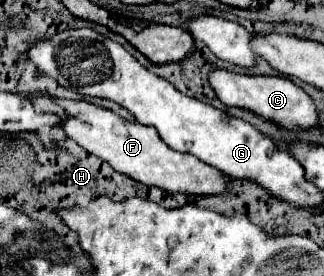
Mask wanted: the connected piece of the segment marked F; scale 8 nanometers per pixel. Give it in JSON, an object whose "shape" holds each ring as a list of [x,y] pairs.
{"shape":[[[32,95],[36,101],[36,109],[48,109],[64,117],[64,133],[68,139],[82,145],[90,155],[96,155],[110,163],[116,171],[126,173],[128,177],[144,183],[154,185],[170,193],[184,193],[184,195],[220,195],[226,193],[230,187],[230,177],[220,173],[216,167],[210,167],[196,159],[194,155],[184,155],[170,149],[158,131],[150,125],[140,125],[126,121],[112,113],[110,109],[96,107],[86,101],[70,101],[70,99],[54,99],[46,95]]]}

